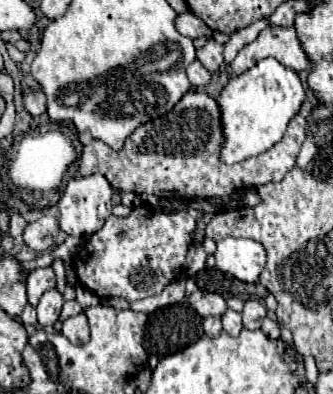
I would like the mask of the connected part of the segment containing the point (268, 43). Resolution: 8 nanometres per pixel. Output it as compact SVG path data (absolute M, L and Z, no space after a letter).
M265 27L253 43L245 45L237 53L231 67L239 75L265 57L275 57L279 63L293 71L305 71L311 67L309 57L297 39L295 27Z

